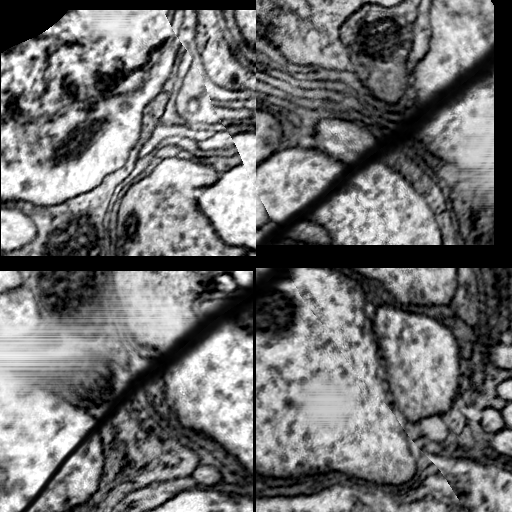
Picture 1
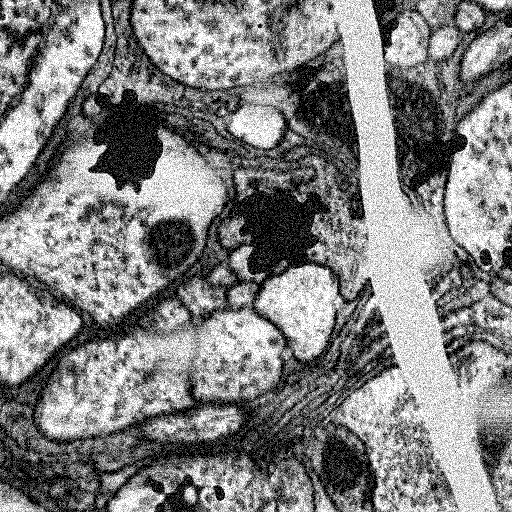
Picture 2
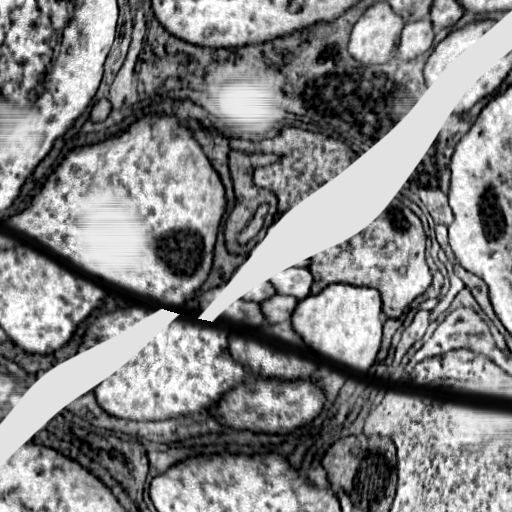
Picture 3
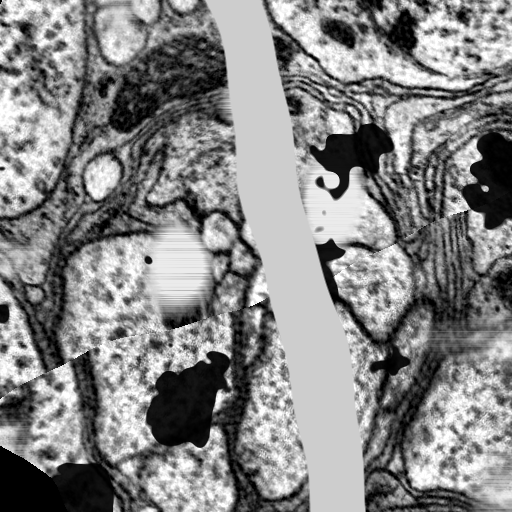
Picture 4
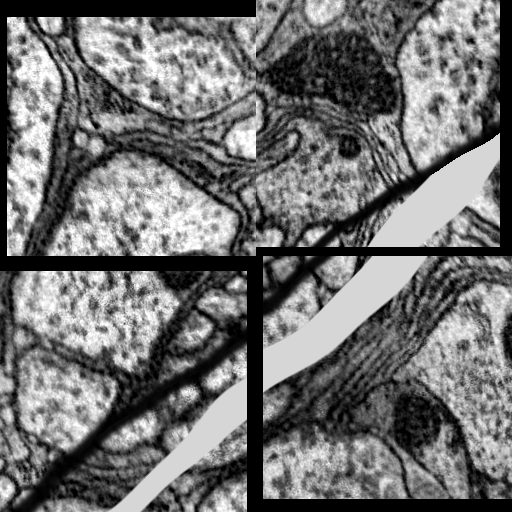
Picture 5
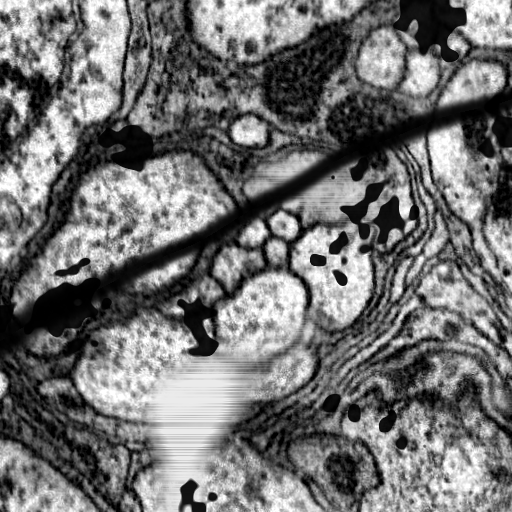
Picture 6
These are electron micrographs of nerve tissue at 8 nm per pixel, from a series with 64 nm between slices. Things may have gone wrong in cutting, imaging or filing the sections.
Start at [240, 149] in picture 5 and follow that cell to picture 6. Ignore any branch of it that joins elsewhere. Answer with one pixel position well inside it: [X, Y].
[249, 131]

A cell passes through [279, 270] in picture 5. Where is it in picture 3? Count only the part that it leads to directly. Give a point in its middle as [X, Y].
[278, 310]

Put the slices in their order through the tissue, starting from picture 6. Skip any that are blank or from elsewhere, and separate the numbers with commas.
6, 1, 3, 4, 2, 5

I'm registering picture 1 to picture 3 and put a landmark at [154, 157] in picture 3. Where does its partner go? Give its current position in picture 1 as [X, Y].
[201, 393]

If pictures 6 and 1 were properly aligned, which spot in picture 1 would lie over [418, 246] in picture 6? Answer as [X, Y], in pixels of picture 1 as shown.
[185, 141]

